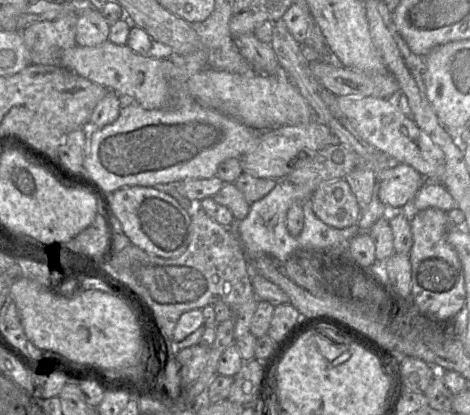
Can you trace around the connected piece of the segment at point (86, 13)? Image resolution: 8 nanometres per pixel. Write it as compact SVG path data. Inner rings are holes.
M87 6L78 14L76 43L79 46L97 46L108 40L110 25L101 13L92 6Z

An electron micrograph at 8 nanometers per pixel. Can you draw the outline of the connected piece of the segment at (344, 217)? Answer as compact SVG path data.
M344 178L322 183L309 200L315 215L328 226L343 229L360 219L361 209Z

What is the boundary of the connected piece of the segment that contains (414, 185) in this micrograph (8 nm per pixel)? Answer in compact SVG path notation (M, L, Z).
M405 163L376 173L377 196L388 209L402 209L425 181L416 169Z

